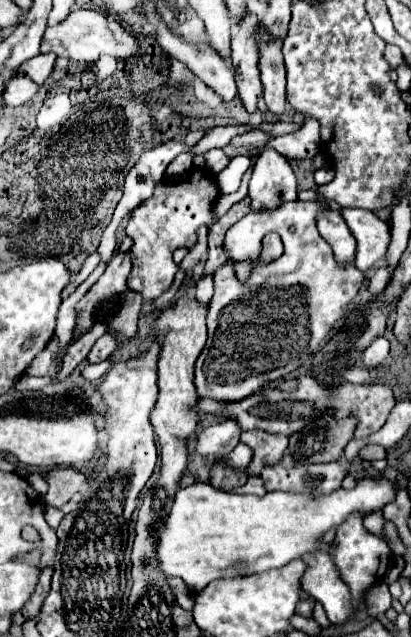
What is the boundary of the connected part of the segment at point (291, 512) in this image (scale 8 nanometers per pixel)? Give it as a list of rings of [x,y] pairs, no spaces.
[[[363,478],[353,490],[335,490],[321,498],[301,494],[267,492],[265,496],[229,494],[207,482],[181,488],[169,516],[163,518],[155,532],[155,568],[167,578],[181,578],[189,588],[201,592],[217,578],[237,578],[281,568],[291,560],[315,550],[317,540],[331,528],[339,526],[353,512],[381,510],[395,496],[395,482]]]

